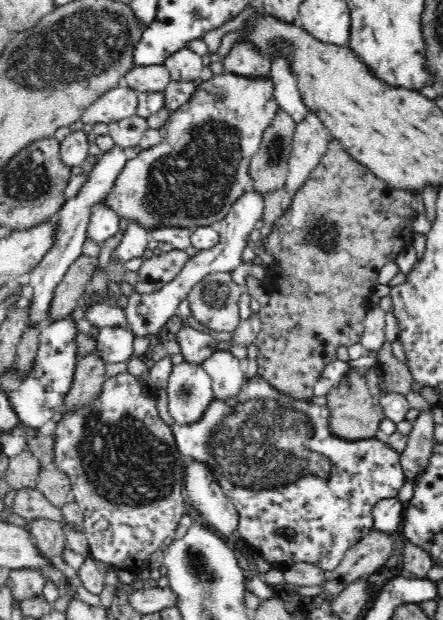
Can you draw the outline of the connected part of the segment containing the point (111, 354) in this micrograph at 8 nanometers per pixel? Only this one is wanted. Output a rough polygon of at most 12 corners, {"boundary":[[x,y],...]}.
{"boundary":[[120,326],[100,328],[94,354],[104,364],[135,358],[134,334]]}

